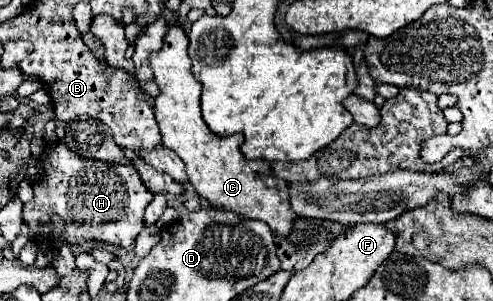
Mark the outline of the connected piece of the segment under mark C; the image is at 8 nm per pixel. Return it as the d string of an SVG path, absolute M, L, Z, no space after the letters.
M175 25L167 31L159 53L151 55L153 81L159 85L161 95L155 99L155 119L159 123L163 143L171 147L185 163L185 173L193 189L207 199L215 209L227 209L241 219L265 221L271 231L285 237L293 231L297 213L289 207L289 183L277 177L267 161L249 161L241 153L243 135L217 137L201 117L201 87L191 75L191 61L187 55L187 35Z

